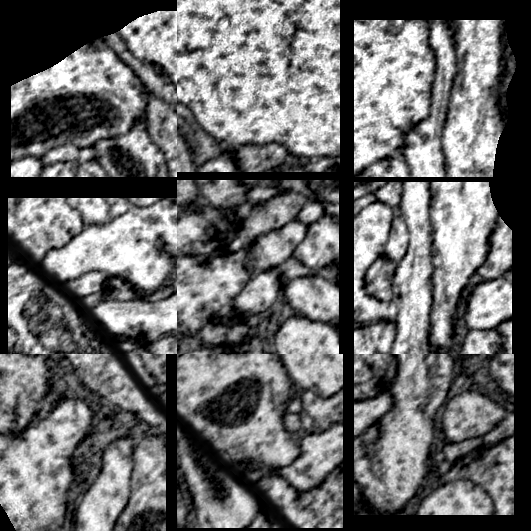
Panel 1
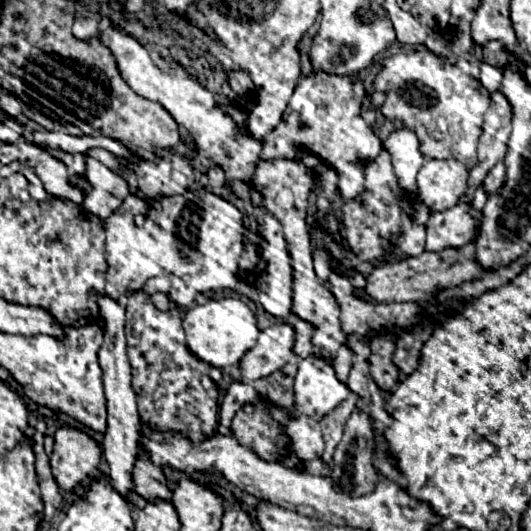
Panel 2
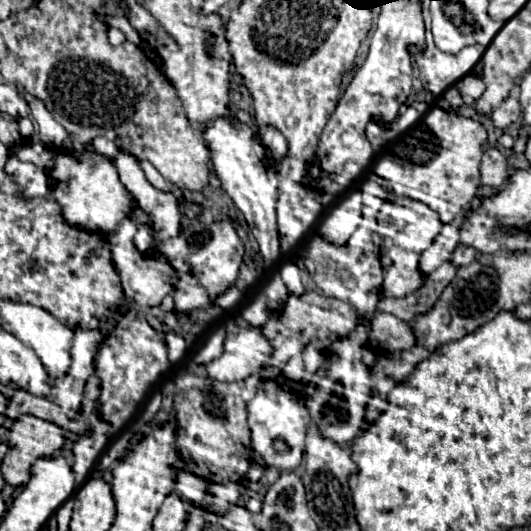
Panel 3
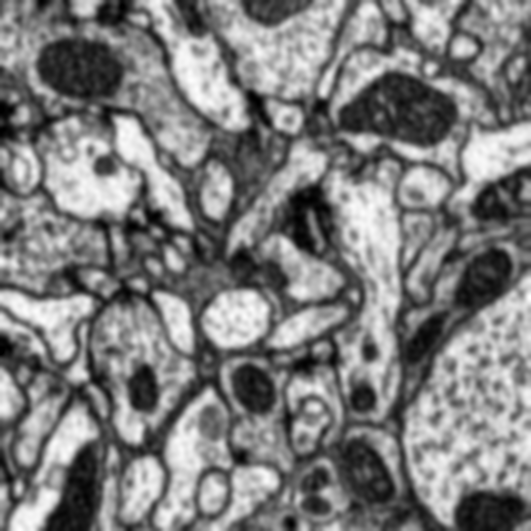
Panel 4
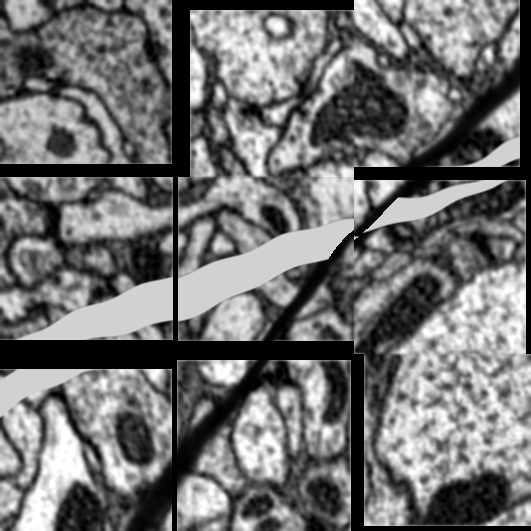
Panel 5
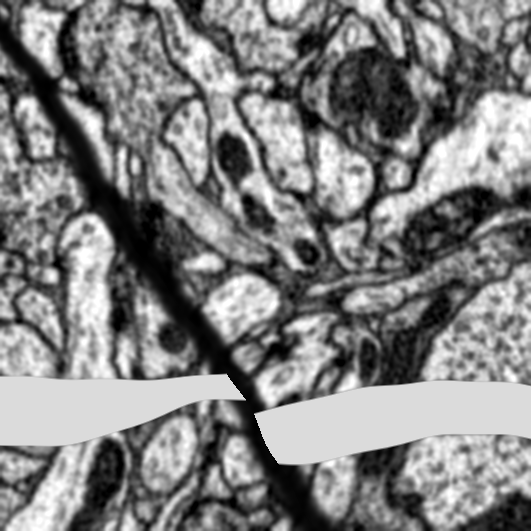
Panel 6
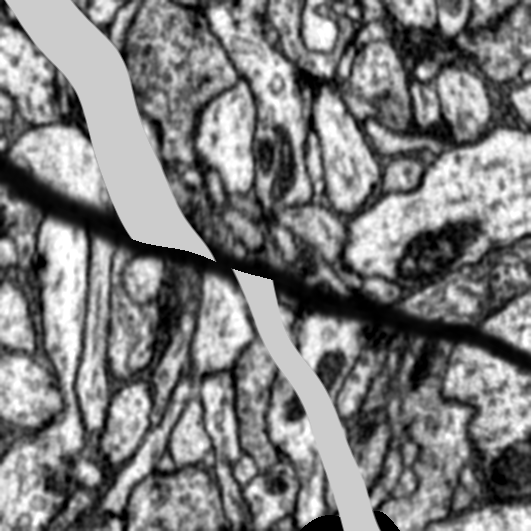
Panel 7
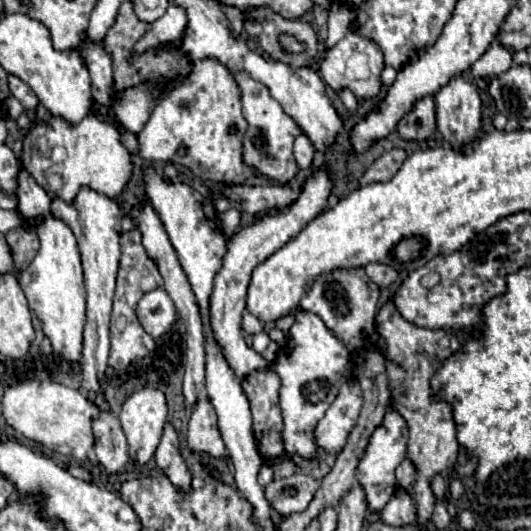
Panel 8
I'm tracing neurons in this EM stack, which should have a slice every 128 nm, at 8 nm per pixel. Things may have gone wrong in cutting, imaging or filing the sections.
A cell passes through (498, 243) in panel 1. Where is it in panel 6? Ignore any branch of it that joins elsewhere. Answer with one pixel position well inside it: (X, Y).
(245, 466)

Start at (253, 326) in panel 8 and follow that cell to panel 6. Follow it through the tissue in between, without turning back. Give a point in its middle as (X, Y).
(243, 355)

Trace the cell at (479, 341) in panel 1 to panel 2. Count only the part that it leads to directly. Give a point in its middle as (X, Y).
(150, 482)

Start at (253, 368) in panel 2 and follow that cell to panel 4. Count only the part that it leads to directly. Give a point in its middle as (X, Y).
(310, 323)

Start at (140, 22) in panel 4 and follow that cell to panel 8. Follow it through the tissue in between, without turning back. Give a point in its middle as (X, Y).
(150, 4)

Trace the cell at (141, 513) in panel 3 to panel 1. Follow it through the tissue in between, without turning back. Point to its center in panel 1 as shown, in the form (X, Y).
(493, 302)

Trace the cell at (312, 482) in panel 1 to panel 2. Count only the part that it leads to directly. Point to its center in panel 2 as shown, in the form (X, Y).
(123, 433)

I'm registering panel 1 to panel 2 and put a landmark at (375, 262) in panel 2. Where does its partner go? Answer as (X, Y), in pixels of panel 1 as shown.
(177, 229)

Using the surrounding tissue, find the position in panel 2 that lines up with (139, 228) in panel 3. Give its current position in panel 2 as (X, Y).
(133, 211)

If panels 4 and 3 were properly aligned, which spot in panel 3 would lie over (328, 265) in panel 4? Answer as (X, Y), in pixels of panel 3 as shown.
(295, 284)

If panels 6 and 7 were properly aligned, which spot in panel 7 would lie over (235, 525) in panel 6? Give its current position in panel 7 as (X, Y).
(182, 511)

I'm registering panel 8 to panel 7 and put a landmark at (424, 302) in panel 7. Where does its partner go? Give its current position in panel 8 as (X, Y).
(422, 283)

